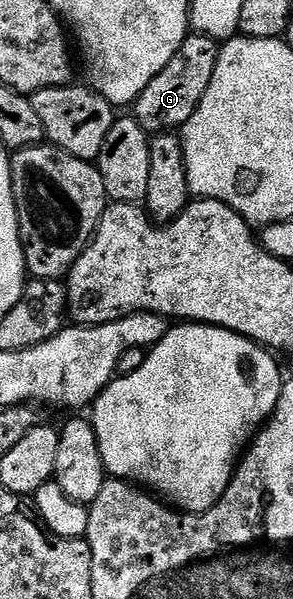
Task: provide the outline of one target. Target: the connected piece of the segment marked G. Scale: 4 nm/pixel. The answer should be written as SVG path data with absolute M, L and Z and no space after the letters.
M196 32L190 33L179 52L175 52L175 56L167 64L167 68L163 68L163 72L159 72L159 76L155 76L151 84L143 88L137 101L132 103L132 117L136 118L146 134L152 136L177 132L187 124L187 120L191 120L195 108L199 108L203 100L203 92L207 92L211 84L218 53L218 39Z

